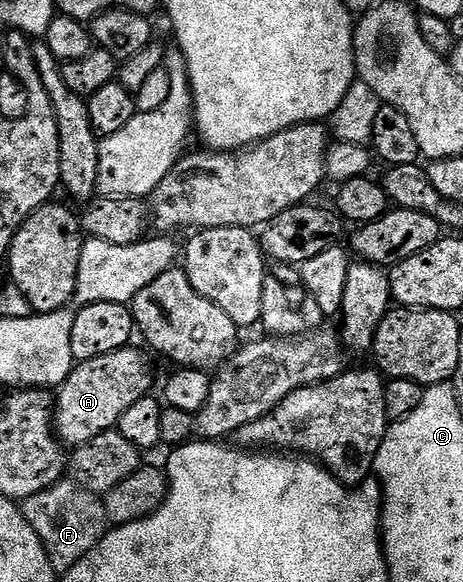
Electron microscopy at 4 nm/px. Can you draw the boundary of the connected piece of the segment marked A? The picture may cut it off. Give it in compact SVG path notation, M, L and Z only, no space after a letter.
M124 347L114 353L102 353L102 357L76 363L68 380L55 392L54 430L61 444L72 449L81 447L86 441L113 430L122 413L139 399L140 363L124 363Z

